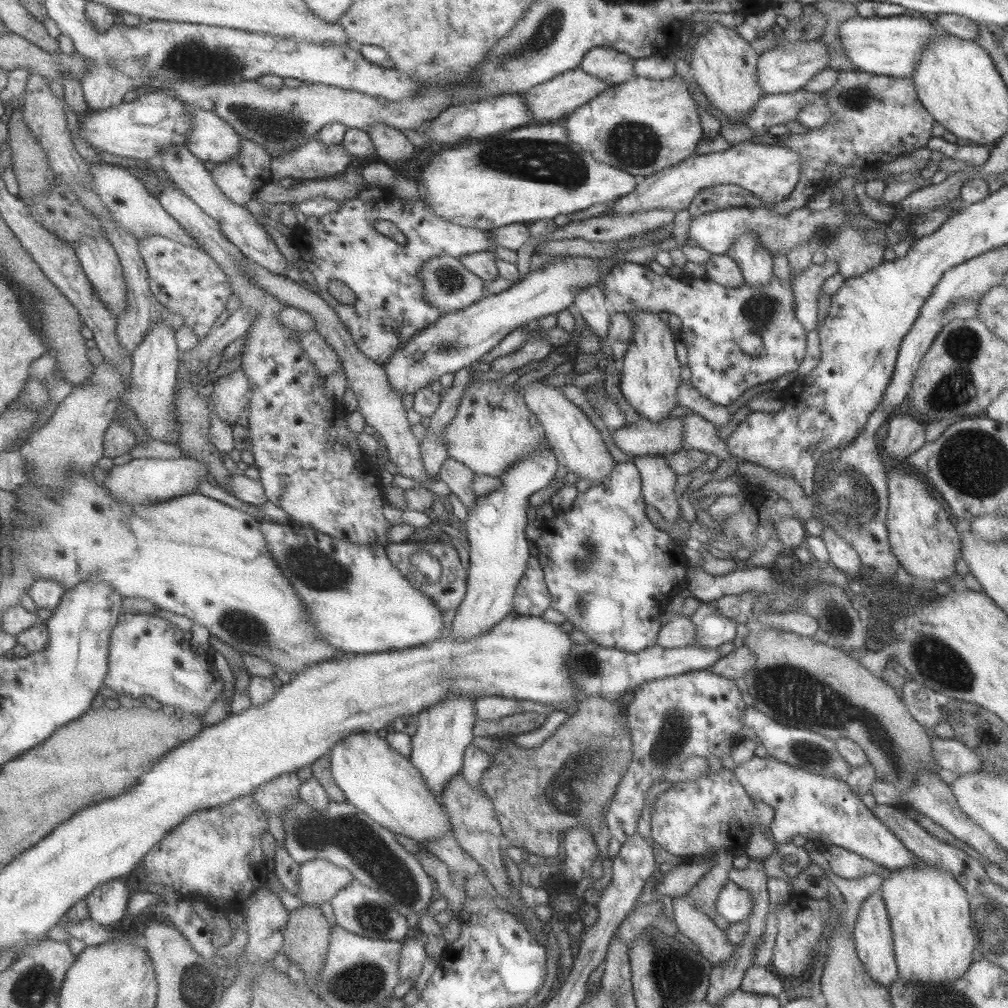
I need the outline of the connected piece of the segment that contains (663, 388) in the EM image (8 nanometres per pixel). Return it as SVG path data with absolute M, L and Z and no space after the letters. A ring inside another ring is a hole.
M631 311L625 313L632 323L632 336L627 345L620 373L620 391L629 406L640 417L650 422L669 417L669 411L677 406L677 387L680 385L680 365L675 357L674 334L668 324L659 320L657 313Z

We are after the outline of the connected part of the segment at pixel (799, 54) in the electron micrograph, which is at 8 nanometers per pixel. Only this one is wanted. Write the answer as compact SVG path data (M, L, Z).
M821 40L793 42L768 49L758 56L756 64L757 84L763 95L788 94L802 89L802 86L813 78L819 69L827 67L829 52Z

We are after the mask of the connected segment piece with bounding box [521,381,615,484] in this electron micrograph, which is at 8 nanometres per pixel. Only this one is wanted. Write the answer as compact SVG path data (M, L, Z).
M541 381L529 383L521 393L529 408L538 416L545 430L546 440L555 451L559 464L565 466L567 472L575 473L579 480L587 478L592 481L598 480L598 484L605 483L611 469L615 467L615 462L605 447L600 433L581 409L563 394L560 387L542 384Z

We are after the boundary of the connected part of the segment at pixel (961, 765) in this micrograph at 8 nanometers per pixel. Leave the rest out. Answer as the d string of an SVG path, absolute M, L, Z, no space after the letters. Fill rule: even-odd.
M954 738L931 739L931 755L938 770L949 770L957 776L978 772L983 766L979 754Z

